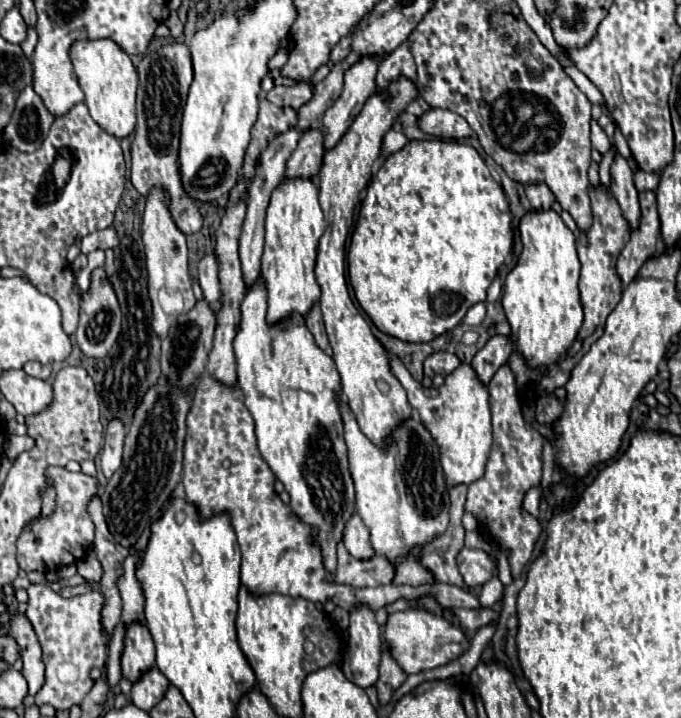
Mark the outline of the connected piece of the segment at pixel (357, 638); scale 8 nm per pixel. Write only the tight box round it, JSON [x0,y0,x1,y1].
[341,605,381,687]

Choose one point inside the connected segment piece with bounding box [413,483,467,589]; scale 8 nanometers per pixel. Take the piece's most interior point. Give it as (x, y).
(439, 556)

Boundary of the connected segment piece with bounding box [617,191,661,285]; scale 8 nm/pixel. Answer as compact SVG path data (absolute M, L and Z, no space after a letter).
M653 191L639 193L641 205L641 219L637 229L631 231L631 239L619 255L617 273L623 285L629 285L631 279L637 275L639 267L657 251L657 237L659 237L659 215L657 215L657 201Z

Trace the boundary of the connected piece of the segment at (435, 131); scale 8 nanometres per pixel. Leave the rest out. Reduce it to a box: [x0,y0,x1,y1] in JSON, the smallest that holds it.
[419,109,473,139]

